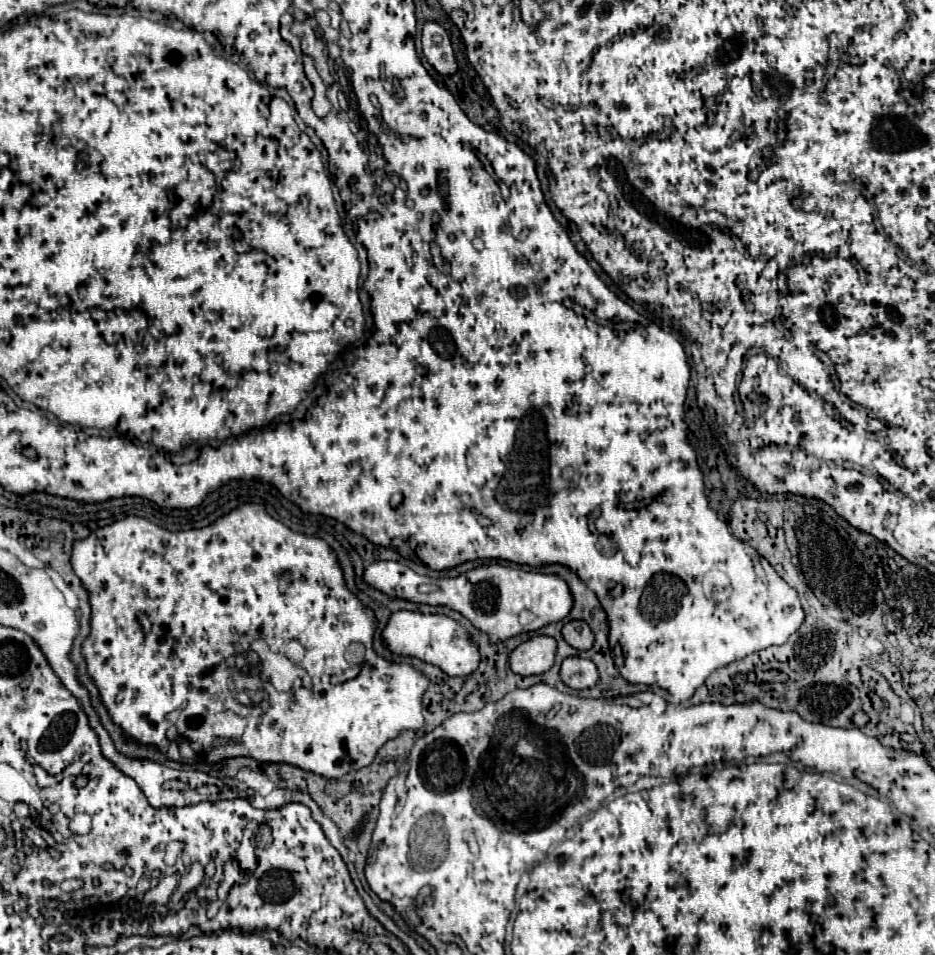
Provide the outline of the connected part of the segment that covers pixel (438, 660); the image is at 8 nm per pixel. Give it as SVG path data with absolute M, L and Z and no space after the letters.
M399 610L391 614L389 624L383 630L383 640L391 652L431 662L449 676L469 676L481 664L481 654L471 634L459 622L443 614L419 614L419 612Z

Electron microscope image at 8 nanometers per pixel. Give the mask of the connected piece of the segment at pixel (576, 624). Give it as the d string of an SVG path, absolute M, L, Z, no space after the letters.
M569 620L563 626L563 638L577 650L589 650L595 644L595 636L585 620Z

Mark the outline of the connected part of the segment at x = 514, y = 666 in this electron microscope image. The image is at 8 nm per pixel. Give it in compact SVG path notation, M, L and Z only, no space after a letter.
M533 636L525 642L521 642L509 658L511 670L521 676L541 674L547 672L553 666L557 652L557 642L551 636Z

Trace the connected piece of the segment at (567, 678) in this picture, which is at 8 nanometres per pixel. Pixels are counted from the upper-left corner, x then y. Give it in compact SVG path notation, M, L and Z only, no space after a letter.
M569 656L561 664L561 680L573 690L583 690L597 684L599 672L597 672L597 666L589 658Z

